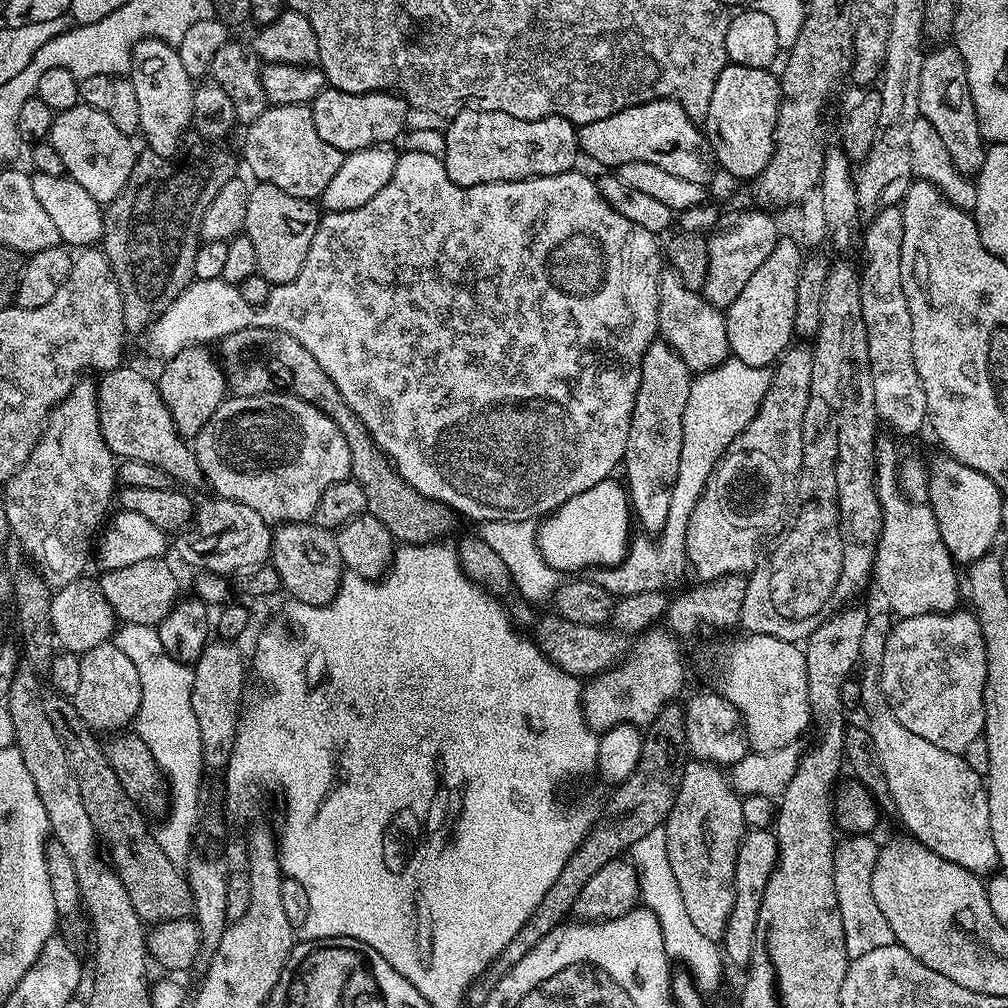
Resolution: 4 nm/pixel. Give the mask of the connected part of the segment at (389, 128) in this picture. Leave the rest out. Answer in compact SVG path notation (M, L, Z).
M325 86L322 94L311 102L314 127L325 142L330 142L342 153L357 152L363 148L379 148L391 145L392 140L405 131L404 123L409 104L390 92L347 92Z

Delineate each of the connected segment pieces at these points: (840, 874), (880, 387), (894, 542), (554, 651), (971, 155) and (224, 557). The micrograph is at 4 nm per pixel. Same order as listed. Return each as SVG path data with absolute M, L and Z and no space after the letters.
M868 834L847 837L837 845L835 854L835 892L838 894L839 914L842 915L843 933L849 959L861 957L871 950L895 943L893 931L878 909L873 894L873 872L877 858L882 854L880 845Z
M899 207L887 208L871 217L869 224L872 225L869 228L867 225L862 236L864 268L862 264L859 275L862 322L866 322L876 414L883 423L885 420L893 428L891 431L897 437L912 436L920 427L925 427L928 407L918 370L914 366L910 310L902 290L902 211Z
M877 435L876 438L876 493L880 503L880 537L876 543L876 565L872 568L874 584L880 587L884 600L897 613L897 617L917 616L918 614L934 614L935 612L957 611L962 592L962 580L956 577L958 565L952 559L946 542L942 542L942 534L938 530L938 522L932 509L927 504L915 504L907 500L898 486L896 471L902 459L902 452L896 449L897 441L891 435Z
M559 614L551 615L541 622L540 633L535 633L534 639L544 655L553 664L566 670L566 674L577 678L591 678L608 668L615 668L628 655L629 637L611 627L579 624L564 620Z
M954 46L933 48L936 49L933 52L931 49L925 55L922 62L922 78L918 82L920 114L923 120L930 122L930 126L934 126L934 130L938 130L938 135L942 137L942 142L945 143L946 150L949 151L950 158L953 159L954 166L958 166L960 173L975 177L984 165L986 141L980 132L978 114L970 94L966 62Z
M211 498L204 505L197 507L194 512L194 523L183 534L177 535L176 540L176 552L189 564L192 568L198 568L201 573L217 573L217 574L229 574L228 572L235 573L241 568L253 568L259 564L265 563L271 557L272 554L272 533L273 529L270 527L267 520L262 518L262 514L257 514L255 510L250 510L250 506L242 506L238 502L233 500L225 500L223 498Z

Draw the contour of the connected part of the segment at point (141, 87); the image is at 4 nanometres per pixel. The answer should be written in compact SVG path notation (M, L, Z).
M143 40L138 42L132 51L132 67L130 69L130 79L134 86L135 97L138 98L139 105L139 135L144 135L147 151L159 156L175 157L181 151L182 143L180 139L184 136L184 131L192 128L192 111L194 110L194 77L186 74L186 69L182 67L182 58L179 51L173 45L167 44L164 40Z

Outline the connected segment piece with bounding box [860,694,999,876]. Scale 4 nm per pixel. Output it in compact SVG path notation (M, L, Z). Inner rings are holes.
M866 694L861 698L860 708L862 712L866 711L870 716L866 722L866 729L873 740L890 787L890 793L894 798L897 817L901 818L905 828L909 831L907 833L920 844L926 845L932 853L966 868L976 875L986 876L993 873L999 867L999 862L992 831L990 831L985 779L968 765L967 759L963 755L942 750L934 743L927 742L926 738L922 738L921 735L906 730L906 726L902 726L896 719L885 695Z

